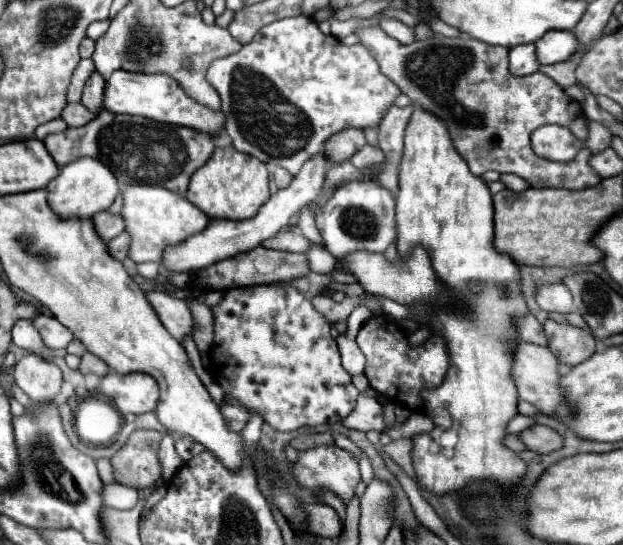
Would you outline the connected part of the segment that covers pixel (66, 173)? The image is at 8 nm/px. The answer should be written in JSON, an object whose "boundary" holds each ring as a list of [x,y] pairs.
{"boundary":[[[79,158],[61,168],[59,176],[47,184],[47,192],[47,202],[61,220],[69,220],[73,216],[91,218],[93,214],[107,210],[113,204],[115,196],[119,194],[119,182],[115,180],[113,172],[109,172],[109,168],[105,168],[97,160]]]}

